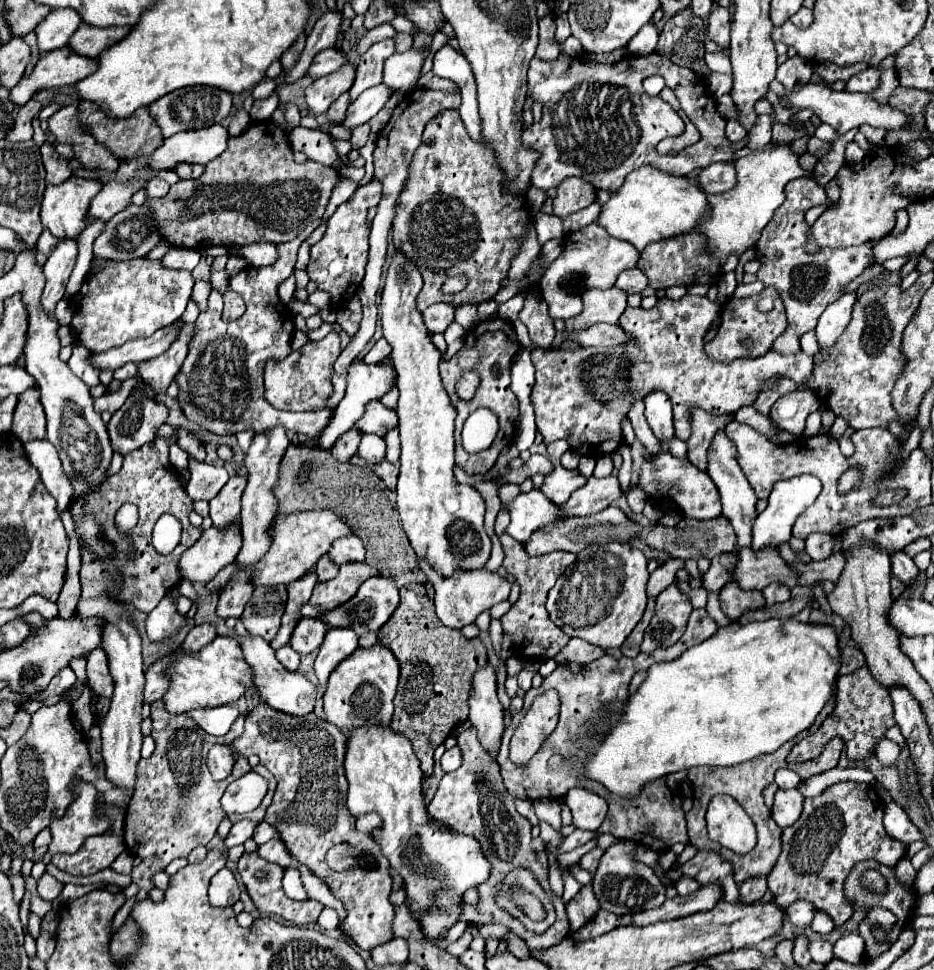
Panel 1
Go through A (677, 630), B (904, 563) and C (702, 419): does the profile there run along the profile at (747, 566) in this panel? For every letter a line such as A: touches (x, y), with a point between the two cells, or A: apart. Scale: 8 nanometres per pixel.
A: apart
B: apart
C: apart

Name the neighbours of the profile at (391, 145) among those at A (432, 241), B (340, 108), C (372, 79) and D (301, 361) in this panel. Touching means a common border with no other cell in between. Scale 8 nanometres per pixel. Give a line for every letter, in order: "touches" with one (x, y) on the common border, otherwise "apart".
A: touches (411, 161)
B: apart
C: apart
D: touches (331, 380)

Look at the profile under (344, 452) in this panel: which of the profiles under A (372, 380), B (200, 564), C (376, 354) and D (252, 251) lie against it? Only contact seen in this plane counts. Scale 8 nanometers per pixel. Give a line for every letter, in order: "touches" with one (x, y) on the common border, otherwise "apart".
A: touches (340, 436)
B: apart
C: apart
D: apart

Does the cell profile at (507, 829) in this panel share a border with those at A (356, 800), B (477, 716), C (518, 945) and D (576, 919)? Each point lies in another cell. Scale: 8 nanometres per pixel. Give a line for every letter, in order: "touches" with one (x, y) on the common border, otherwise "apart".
A: touches (466, 835)
B: touches (482, 744)
C: touches (521, 939)
D: touches (567, 917)

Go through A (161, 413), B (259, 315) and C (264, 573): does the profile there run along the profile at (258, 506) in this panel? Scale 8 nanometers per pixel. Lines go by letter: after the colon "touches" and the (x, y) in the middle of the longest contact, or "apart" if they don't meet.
A: apart
B: touches (272, 428)
C: touches (269, 543)

